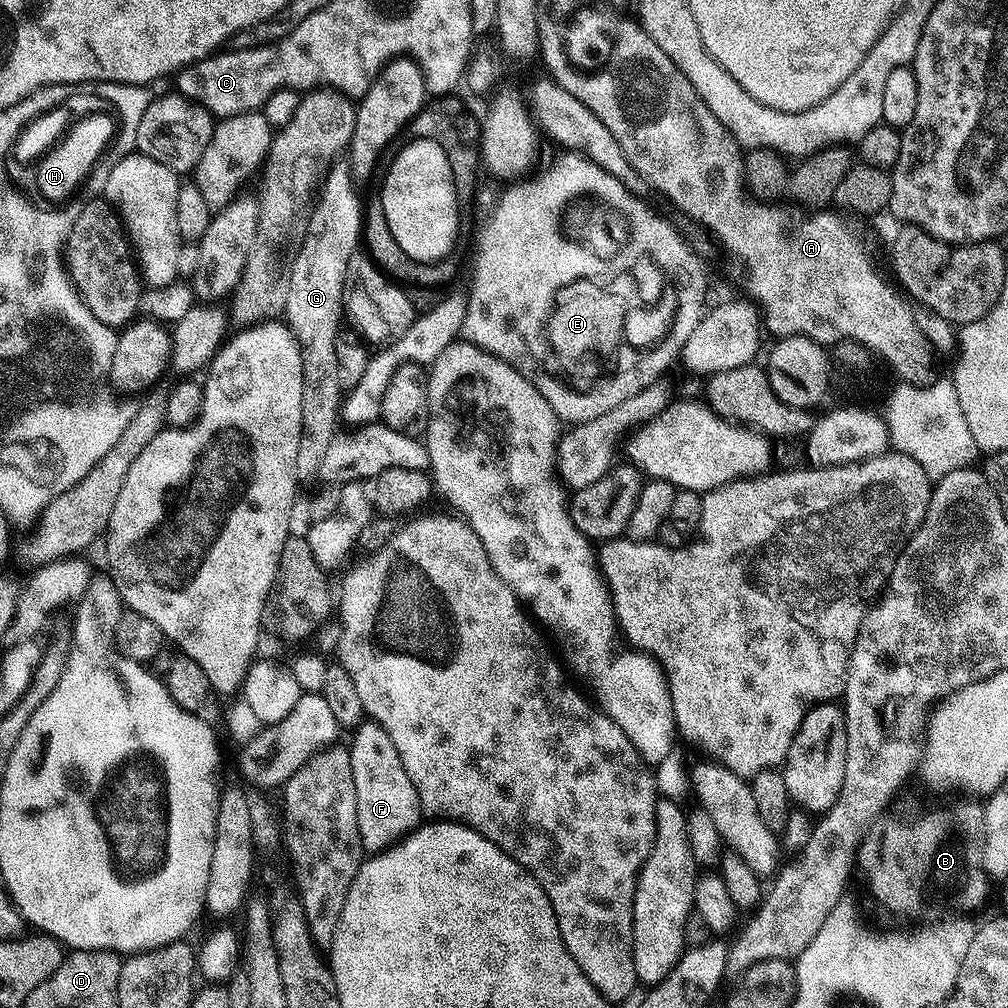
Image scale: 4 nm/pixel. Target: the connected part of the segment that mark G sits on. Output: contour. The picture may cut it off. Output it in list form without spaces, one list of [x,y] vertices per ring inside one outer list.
[[[343,163],[333,164],[324,182],[320,186],[316,207],[312,209],[310,226],[306,230],[306,238],[298,250],[298,258],[294,258],[294,266],[290,274],[290,294],[286,294],[284,316],[292,337],[298,342],[302,354],[302,438],[298,442],[297,481],[304,482],[315,477],[322,466],[322,457],[330,442],[338,434],[336,420],[342,416],[342,389],[338,382],[338,350],[336,340],[342,331],[340,316],[345,315],[344,279],[348,273],[350,258],[362,244],[362,199],[356,193],[357,181]]]

